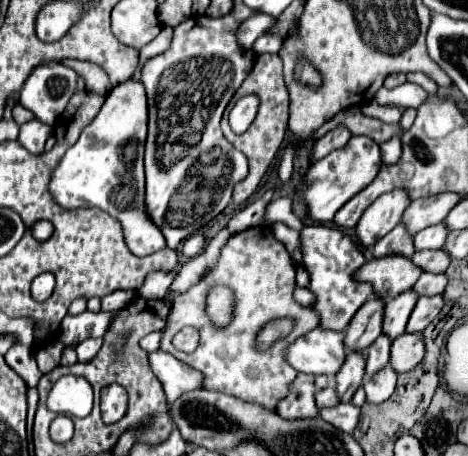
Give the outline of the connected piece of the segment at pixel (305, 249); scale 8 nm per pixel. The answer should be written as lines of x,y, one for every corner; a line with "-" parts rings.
313,223
305,225
301,231
301,253
303,253
303,267
309,273
307,289
317,299
311,305
311,309
319,315
319,327
327,331
345,331
345,327
351,323
359,307
365,301
373,299
373,285
355,279
355,273
365,263
361,247
337,227

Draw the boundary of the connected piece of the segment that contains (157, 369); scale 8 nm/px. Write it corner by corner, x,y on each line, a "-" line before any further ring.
163,349
151,353
149,363
151,363
157,379
161,379
163,391
167,395
167,411
171,411
171,405
183,393
203,389
203,375
197,369
187,367
185,363
181,363
179,359
175,359
173,355
169,355

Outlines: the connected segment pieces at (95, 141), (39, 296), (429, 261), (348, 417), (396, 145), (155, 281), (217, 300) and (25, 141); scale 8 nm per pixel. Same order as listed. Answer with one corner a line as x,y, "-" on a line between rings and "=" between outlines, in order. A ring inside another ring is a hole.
127,79
107,93
107,99
77,141
53,171
49,191
53,199
65,207
99,207
123,225
123,235
129,251
145,257
165,247
161,229
153,223
145,207
145,171
143,155
147,141
147,93
141,81
=
50,272
42,273
32,281
31,295
37,301
43,301
53,293
53,287
55,287
55,275
=
429,249
429,251
415,251
413,261
423,269
423,271
431,271
431,273
443,273
449,263
451,257
447,251
443,249
=
341,403
337,407
327,407
325,411
321,411
321,417
333,427
339,427
345,433
353,433
361,419
361,409
353,403
=
389,139
389,143
381,145
381,153
383,153
383,163
393,165
399,161
401,157
401,139
=
155,271
145,279
145,287
141,287
139,295
145,299
163,299
167,295
167,289
173,281
173,275
161,275
161,271
=
215,287
209,293
207,299
207,313
213,319
215,325
223,327
227,325
229,317
231,317
231,309
233,309
233,295
227,287
=
31,119
21,125
19,131
19,143
33,155
44,153
44,146
47,139
52,135
54,128
47,124

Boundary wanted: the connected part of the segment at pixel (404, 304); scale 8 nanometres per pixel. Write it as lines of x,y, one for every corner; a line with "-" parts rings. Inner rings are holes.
409,289
409,291
403,291
401,295
397,295
393,301
387,301
385,303
385,329
383,329
383,333
387,333
391,339
405,333
407,321
415,309
417,299
419,299
419,295
413,289

